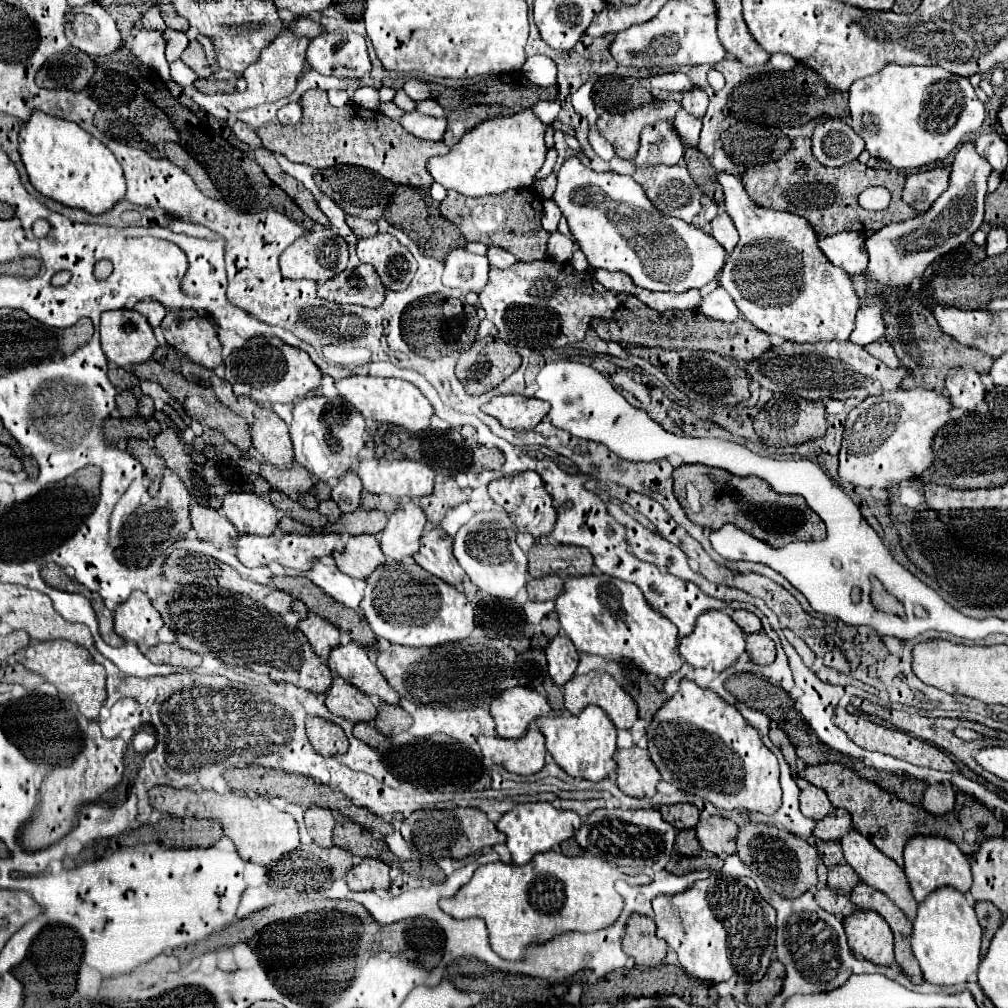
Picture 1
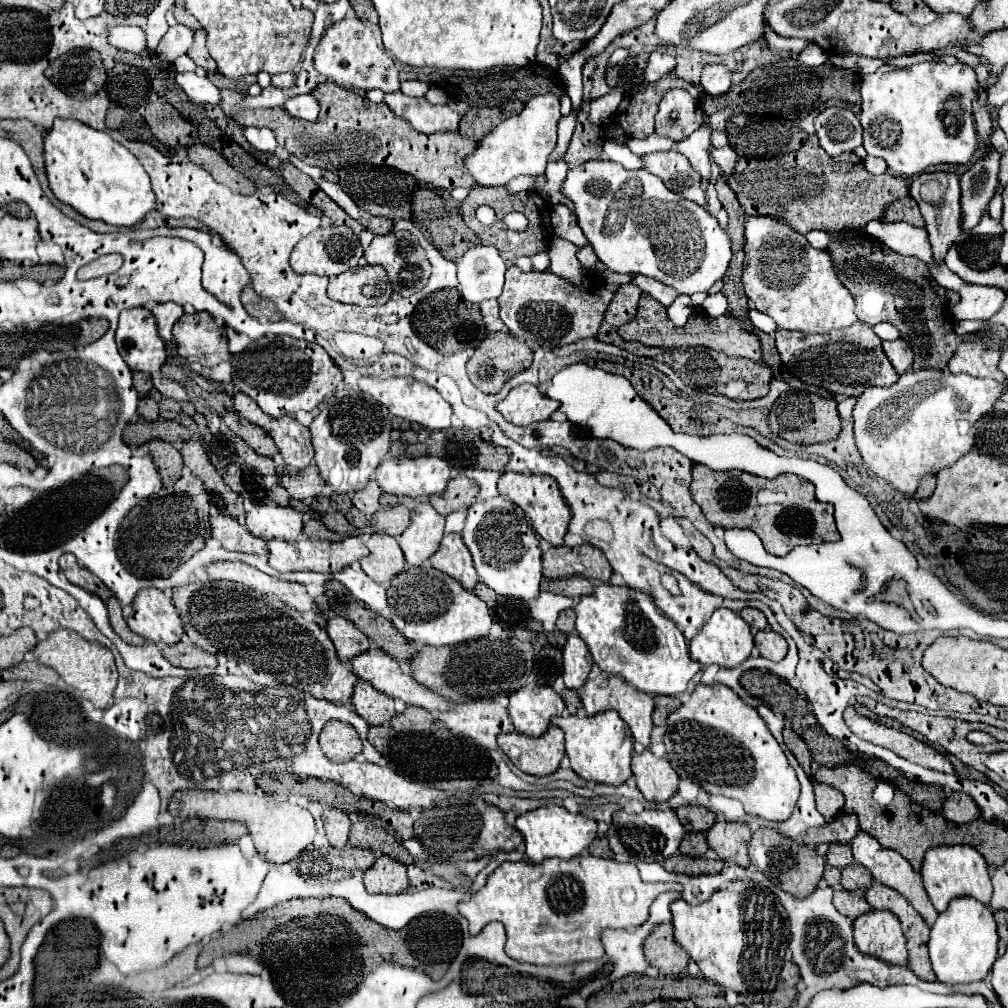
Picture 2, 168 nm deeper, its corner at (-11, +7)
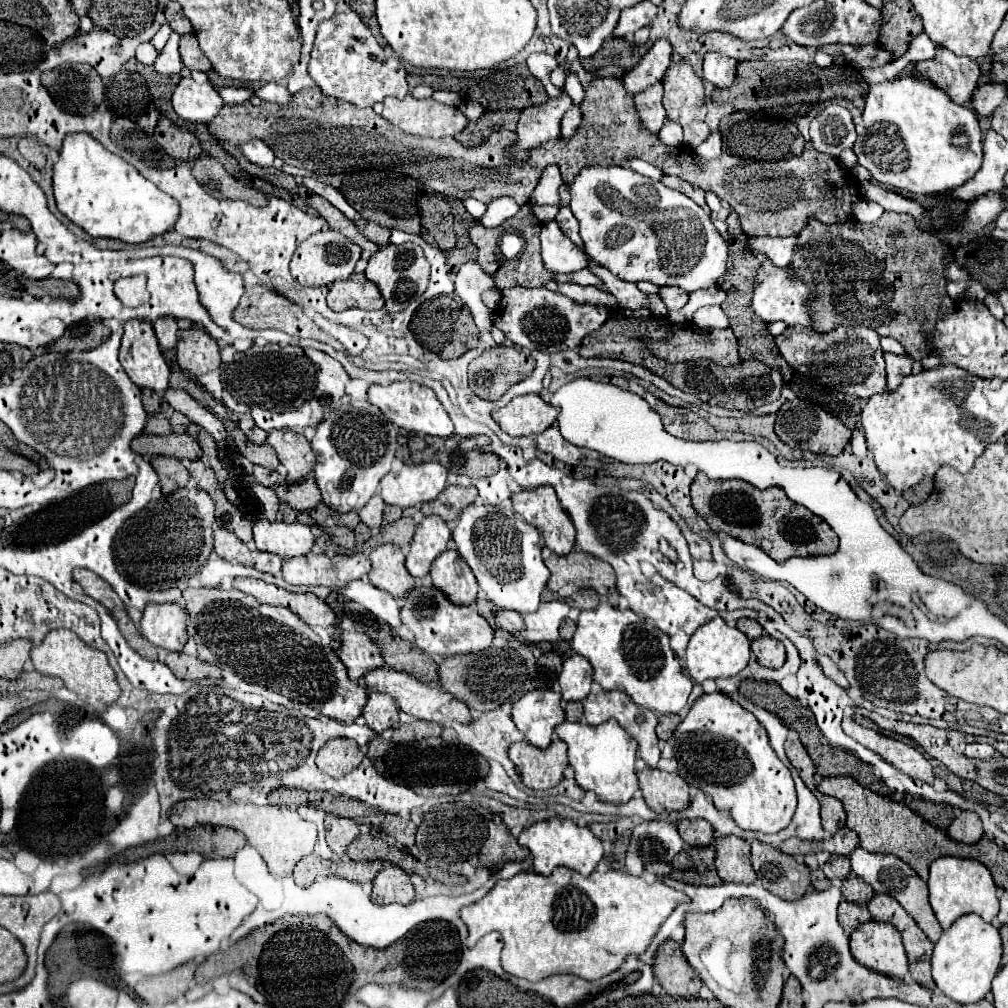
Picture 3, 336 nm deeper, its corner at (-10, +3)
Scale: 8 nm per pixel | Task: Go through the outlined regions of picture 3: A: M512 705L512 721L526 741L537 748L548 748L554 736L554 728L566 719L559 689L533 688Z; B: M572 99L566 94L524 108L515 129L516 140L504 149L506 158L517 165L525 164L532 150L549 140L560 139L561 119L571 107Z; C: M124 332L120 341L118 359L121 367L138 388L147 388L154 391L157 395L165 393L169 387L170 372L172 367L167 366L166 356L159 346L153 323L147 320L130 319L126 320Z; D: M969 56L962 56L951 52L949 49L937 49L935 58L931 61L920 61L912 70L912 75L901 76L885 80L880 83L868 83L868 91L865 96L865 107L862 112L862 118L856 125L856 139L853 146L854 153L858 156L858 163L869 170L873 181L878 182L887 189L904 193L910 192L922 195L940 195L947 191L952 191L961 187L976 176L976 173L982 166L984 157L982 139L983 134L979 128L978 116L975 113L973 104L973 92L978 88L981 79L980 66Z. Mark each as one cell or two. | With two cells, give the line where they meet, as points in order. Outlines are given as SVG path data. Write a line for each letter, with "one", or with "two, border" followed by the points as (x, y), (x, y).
A: one
B: one
C: one
D: two, border (912, 75), (922, 74), (928, 77), (954, 102), (968, 106), (974, 112)

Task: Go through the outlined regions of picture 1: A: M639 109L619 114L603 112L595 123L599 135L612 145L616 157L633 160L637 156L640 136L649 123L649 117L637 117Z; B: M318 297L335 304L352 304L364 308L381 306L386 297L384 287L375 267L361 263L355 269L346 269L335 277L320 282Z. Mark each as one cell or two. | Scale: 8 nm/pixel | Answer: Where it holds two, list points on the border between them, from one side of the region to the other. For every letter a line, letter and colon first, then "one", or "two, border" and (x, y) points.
A: one
B: one

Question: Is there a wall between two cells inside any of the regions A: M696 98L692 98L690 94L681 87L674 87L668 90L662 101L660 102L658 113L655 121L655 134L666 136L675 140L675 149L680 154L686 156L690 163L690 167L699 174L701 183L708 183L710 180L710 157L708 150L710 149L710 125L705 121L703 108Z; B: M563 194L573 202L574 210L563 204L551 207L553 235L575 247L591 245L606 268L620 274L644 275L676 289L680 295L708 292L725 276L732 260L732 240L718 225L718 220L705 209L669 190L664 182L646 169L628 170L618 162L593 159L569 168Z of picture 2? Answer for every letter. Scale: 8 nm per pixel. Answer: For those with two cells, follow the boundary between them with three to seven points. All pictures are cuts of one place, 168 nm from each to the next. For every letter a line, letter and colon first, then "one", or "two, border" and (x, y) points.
A: two, border (705, 122), (684, 139), (677, 142)
B: two, border (574, 211), (577, 225), (589, 244)

